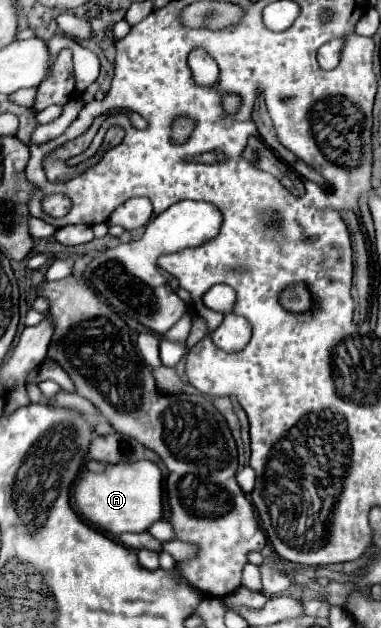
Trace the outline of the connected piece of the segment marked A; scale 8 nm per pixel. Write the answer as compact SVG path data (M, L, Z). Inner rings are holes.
M140 460L110 464L102 474L82 472L74 484L74 502L88 524L102 528L114 536L120 536L122 532L146 532L150 524L162 518L162 470L150 460Z

